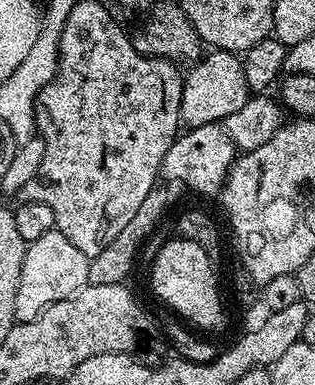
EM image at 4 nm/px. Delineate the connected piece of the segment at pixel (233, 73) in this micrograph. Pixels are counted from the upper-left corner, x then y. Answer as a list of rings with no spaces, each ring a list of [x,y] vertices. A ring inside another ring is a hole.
[[[213,49],[184,74],[181,83],[182,122],[191,129],[224,122],[225,117],[239,111],[250,96],[240,56],[228,49]]]

